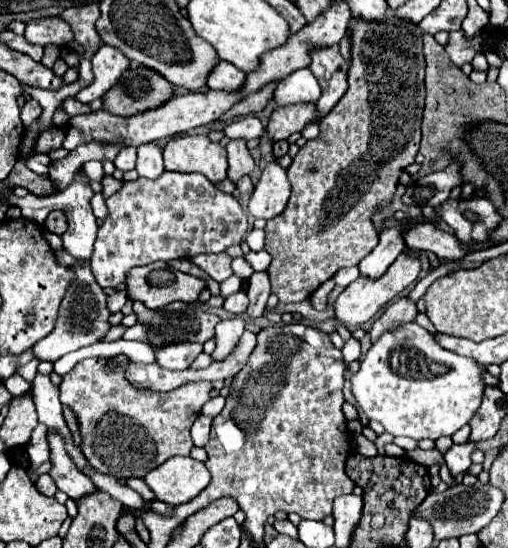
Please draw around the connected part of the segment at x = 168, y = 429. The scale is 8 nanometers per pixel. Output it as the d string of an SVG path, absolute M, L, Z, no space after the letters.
M84 359L74 365L74 369L62 377L60 383L60 401L68 405L76 415L80 423L80 433L84 441L84 455L96 467L96 471L114 475L120 479L128 477L144 477L148 471L160 467L166 459L174 455L190 455L192 439L190 439L190 427L194 419L200 415L202 405L210 399L212 391L210 381L198 381L180 389L174 389L170 393L152 393L144 389L132 387L126 379L120 367L114 371L108 367L108 359Z

